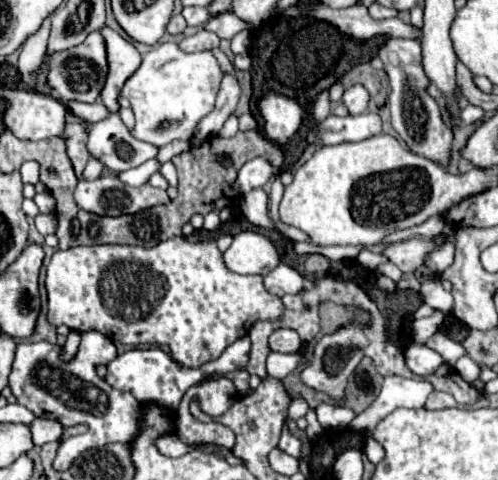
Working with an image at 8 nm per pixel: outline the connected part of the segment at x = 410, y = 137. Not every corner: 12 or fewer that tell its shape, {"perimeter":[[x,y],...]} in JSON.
{"perimeter":[[415,39],[377,53],[391,83],[391,125],[441,167],[453,131],[427,95]]}

